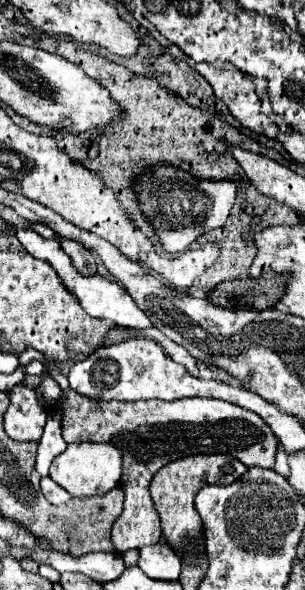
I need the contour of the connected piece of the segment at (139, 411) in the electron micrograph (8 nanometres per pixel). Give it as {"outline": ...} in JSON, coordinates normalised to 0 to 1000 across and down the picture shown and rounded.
{"outline":[[[243,661],[203,664],[184,685],[164,688],[164,698],[184,698],[203,705],[203,739],[223,753],[262,753],[262,749],[341,749],[374,753],[400,766],[400,831],[413,837],[407,847],[407,868],[393,881],[380,881],[380,892],[367,895],[367,919],[380,925],[380,936],[413,932],[452,932],[485,922],[511,922],[531,915],[531,895],[525,895],[525,875],[505,858],[505,847],[492,841],[492,814],[498,807],[544,790],[551,783],[630,769],[754,769],[800,783],[807,790],[866,790],[898,793],[905,783],[905,763],[911,763],[911,742],[885,729],[885,722],[833,698],[787,692],[774,685],[715,678],[715,675],[597,675],[577,681],[538,681],[538,678],[459,678],[459,681],[334,681],[302,678],[289,671],[269,671]]]}

